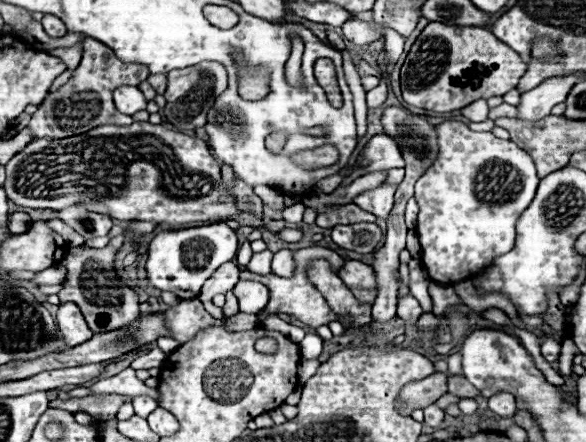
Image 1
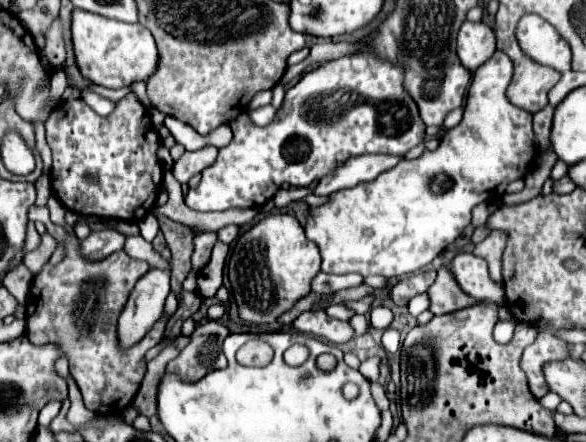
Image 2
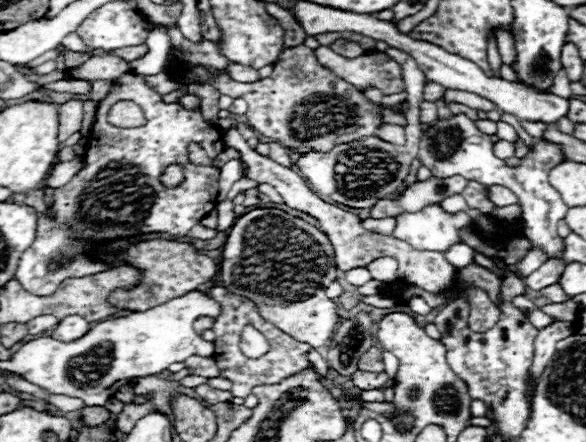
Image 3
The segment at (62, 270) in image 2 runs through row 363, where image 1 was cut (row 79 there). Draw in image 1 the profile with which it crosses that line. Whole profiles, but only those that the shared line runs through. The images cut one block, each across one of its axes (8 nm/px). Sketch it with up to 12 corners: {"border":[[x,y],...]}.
{"border":[[84,38],[72,78],[50,92],[26,128],[70,138],[102,124],[130,126],[112,102],[150,72]]}

